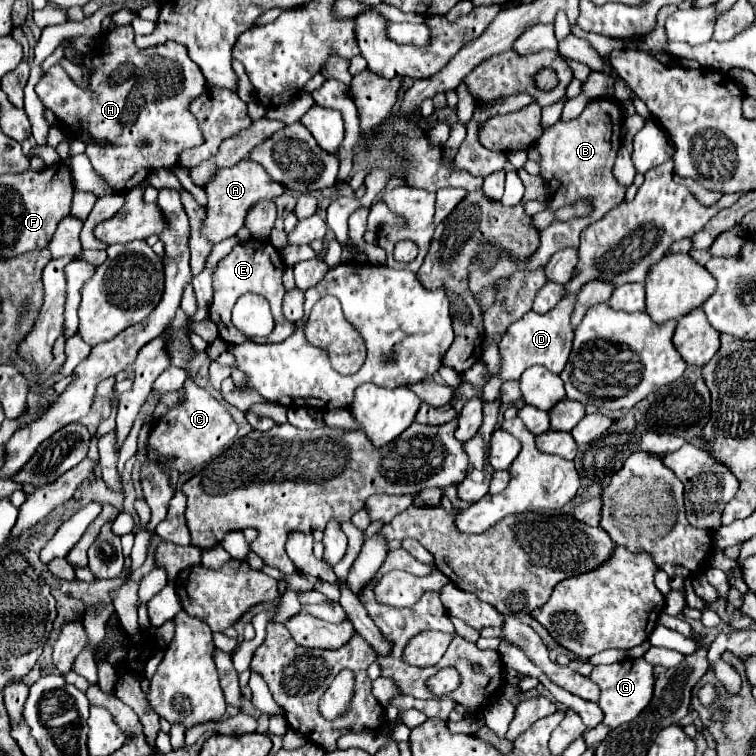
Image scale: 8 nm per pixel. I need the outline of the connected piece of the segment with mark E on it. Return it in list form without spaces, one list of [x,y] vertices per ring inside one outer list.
[[[247,240],[245,244],[239,244],[235,246],[215,268],[213,272],[213,304],[209,308],[209,318],[217,324],[217,330],[219,330],[219,336],[221,340],[225,340],[227,344],[243,344],[247,340],[245,334],[237,332],[237,328],[233,326],[231,322],[231,310],[233,310],[233,304],[239,296],[243,296],[245,292],[253,292],[253,294],[261,294],[269,300],[271,304],[271,310],[273,310],[273,316],[275,316],[275,330],[271,332],[271,336],[267,338],[253,338],[255,342],[281,342],[285,340],[287,336],[291,336],[295,332],[295,324],[289,322],[283,312],[281,312],[281,300],[283,300],[283,294],[285,294],[285,288],[283,288],[283,282],[281,282],[281,276],[283,276],[283,270],[285,270],[285,264],[281,262],[279,258],[281,254],[277,252],[277,248],[273,248],[269,242],[265,240]]]

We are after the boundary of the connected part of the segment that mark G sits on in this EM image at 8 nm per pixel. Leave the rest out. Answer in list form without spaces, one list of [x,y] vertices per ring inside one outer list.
[[[627,658],[609,666],[595,666],[591,676],[589,676],[599,688],[601,688],[601,700],[599,706],[605,714],[605,724],[611,728],[617,728],[619,724],[631,722],[635,716],[639,716],[639,712],[643,712],[643,704],[651,702],[653,696],[653,666],[647,664],[643,658]]]

